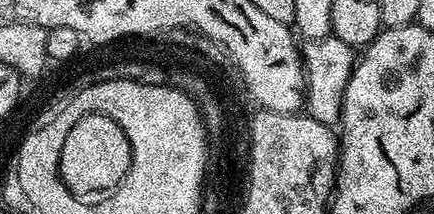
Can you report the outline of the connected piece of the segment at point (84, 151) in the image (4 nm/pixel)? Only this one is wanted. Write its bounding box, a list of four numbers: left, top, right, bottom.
[58,112,134,198]

